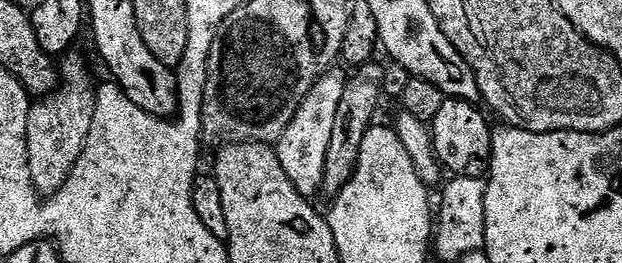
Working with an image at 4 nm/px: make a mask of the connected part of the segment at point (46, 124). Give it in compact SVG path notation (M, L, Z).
M70 52L64 55L59 66L59 85L52 94L34 101L29 108L27 120L27 156L31 168L31 180L37 193L48 196L59 192L67 184L67 176L75 164L86 153L91 132L91 120L95 120L97 86L89 75L89 66L77 55Z

